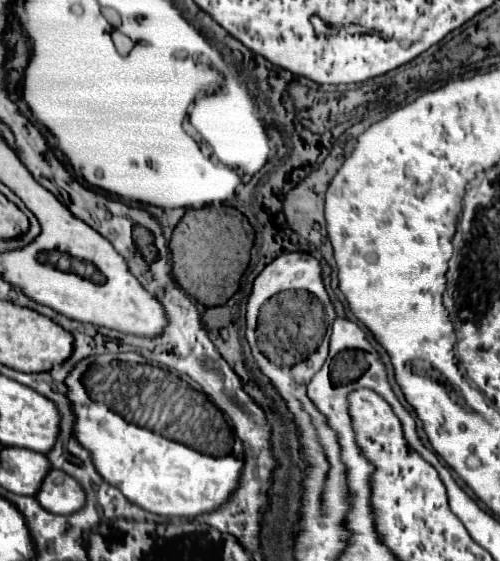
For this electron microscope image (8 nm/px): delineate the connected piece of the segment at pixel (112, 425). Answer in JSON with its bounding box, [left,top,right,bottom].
[65,360,269,520]

